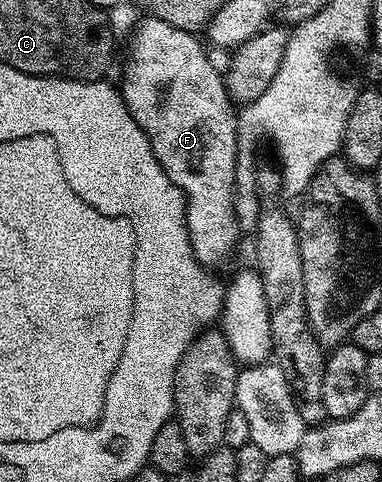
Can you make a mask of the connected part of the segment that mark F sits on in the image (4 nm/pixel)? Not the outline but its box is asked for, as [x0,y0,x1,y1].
[120,16,240,268]

